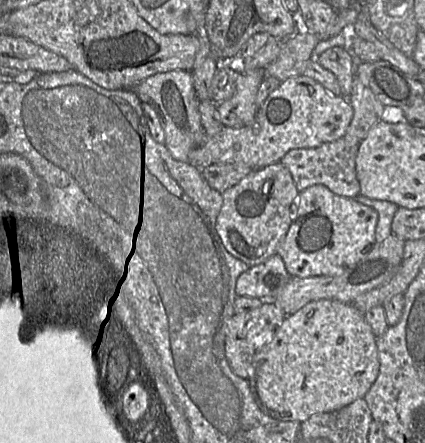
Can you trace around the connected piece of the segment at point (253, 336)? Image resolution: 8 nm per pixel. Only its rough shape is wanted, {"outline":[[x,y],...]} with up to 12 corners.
{"outline":[[273,303],[231,317],[225,354],[235,374],[254,377],[255,353],[286,317]]}

